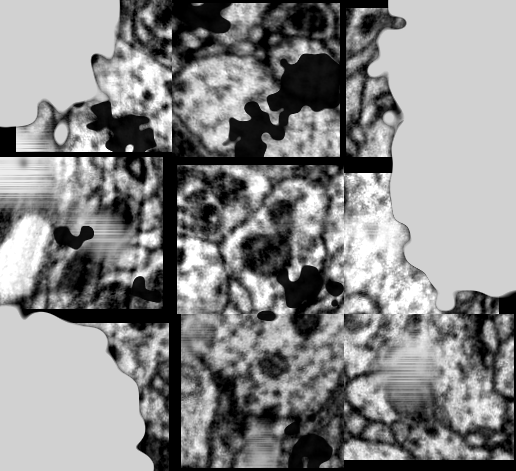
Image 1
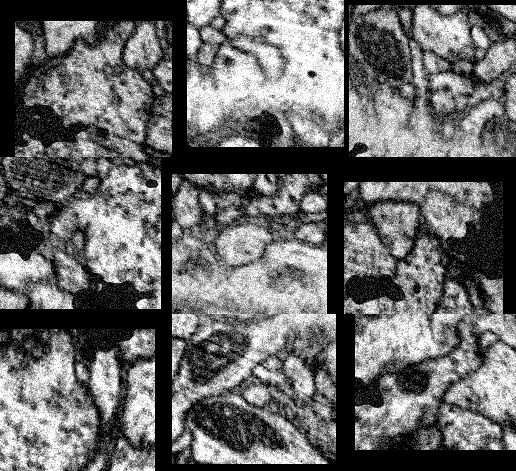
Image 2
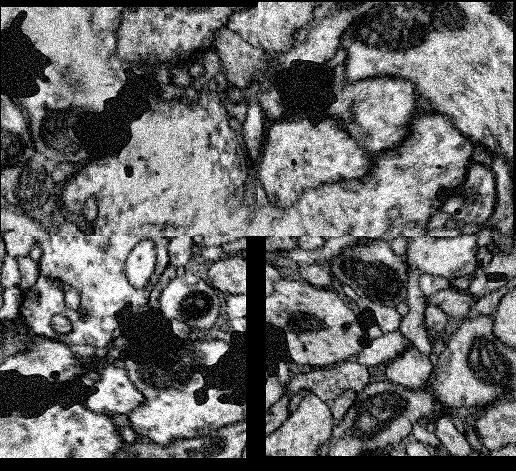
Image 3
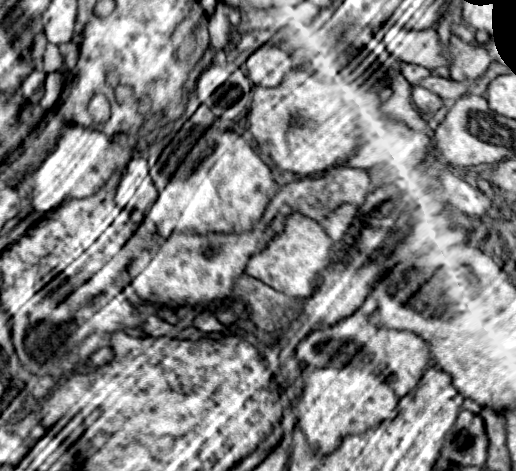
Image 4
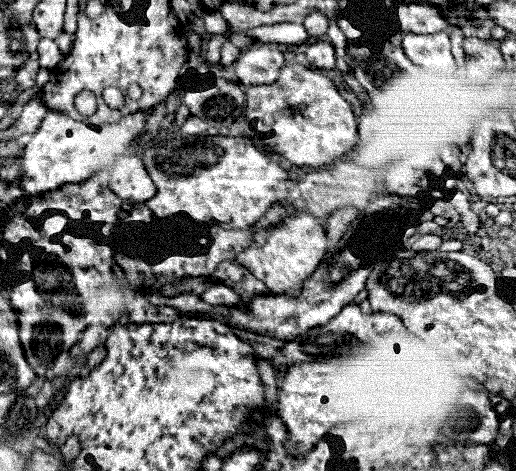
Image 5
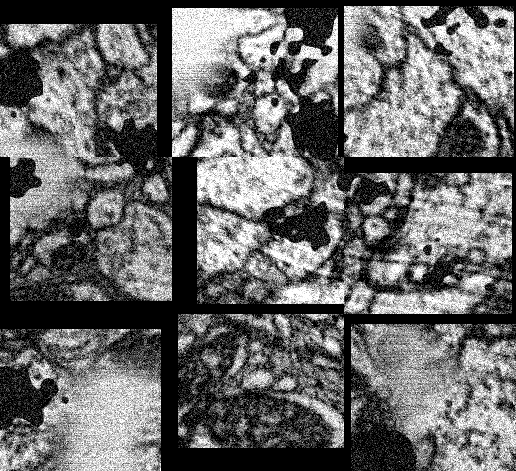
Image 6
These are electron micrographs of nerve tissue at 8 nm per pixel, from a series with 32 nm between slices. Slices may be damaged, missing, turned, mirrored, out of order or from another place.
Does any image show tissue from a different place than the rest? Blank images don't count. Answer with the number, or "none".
1

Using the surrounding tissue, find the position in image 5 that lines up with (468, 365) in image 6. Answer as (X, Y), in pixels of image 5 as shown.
(114, 354)

